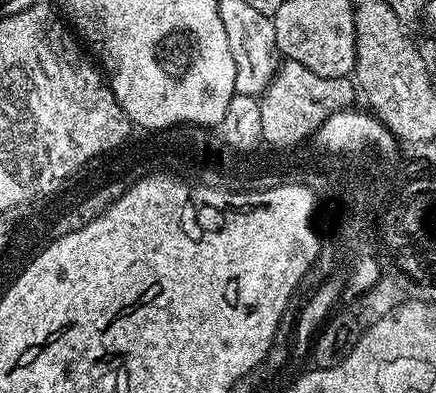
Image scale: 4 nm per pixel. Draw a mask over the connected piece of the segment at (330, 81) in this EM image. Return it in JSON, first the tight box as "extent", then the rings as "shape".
{"extent":[259,59,358,149],"shape":[[[289,59],[281,62],[270,85],[259,96],[264,143],[277,149],[292,149],[311,137],[328,117],[353,106],[358,91],[351,78],[318,77],[306,65]]]}

